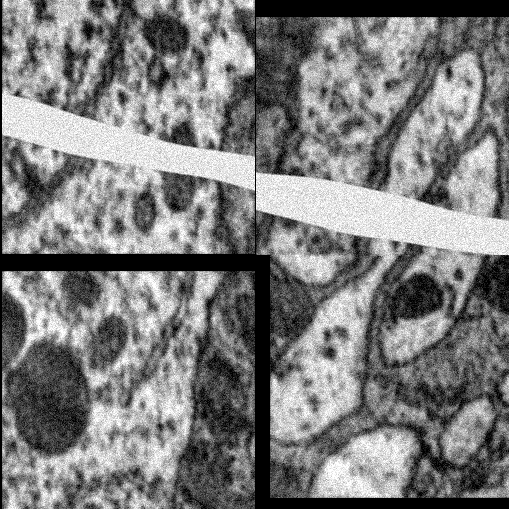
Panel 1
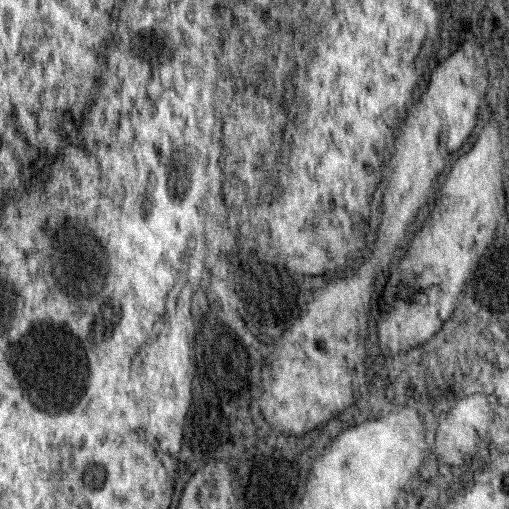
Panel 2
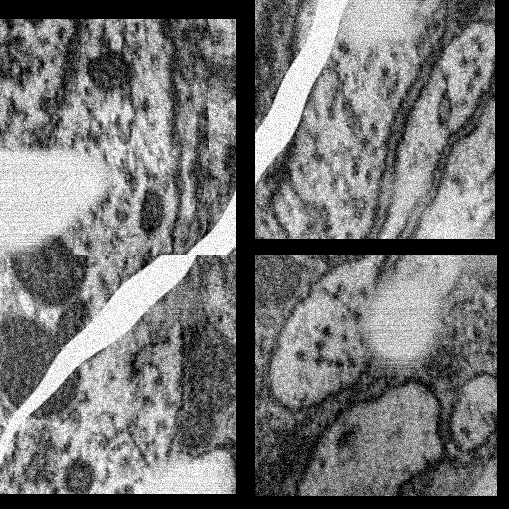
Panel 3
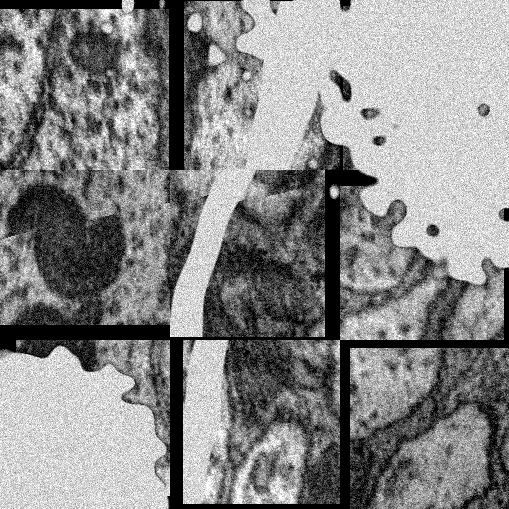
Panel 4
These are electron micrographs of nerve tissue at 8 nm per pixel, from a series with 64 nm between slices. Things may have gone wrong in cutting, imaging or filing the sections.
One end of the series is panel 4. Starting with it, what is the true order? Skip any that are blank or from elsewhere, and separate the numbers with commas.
4, 3, 2, 1

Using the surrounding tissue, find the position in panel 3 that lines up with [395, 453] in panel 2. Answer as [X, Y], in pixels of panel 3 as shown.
[397, 434]

